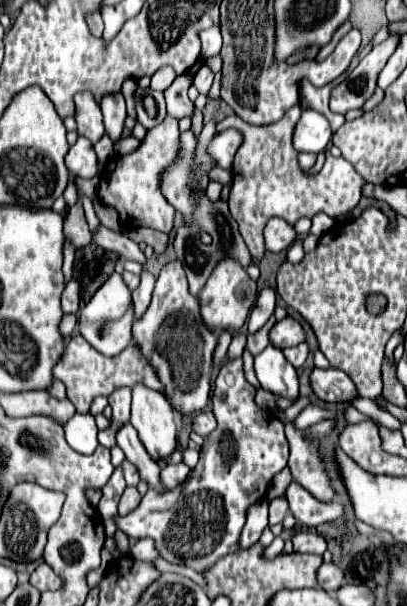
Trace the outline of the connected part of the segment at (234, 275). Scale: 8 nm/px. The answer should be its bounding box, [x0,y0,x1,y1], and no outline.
[200,260,256,330]

